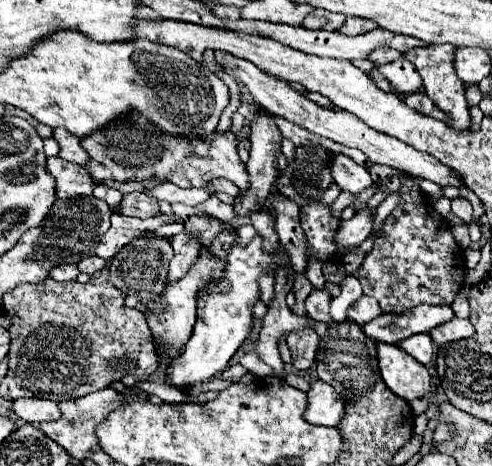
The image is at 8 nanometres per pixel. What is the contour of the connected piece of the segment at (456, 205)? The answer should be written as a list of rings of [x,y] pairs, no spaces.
[[[455,197],[455,199],[451,201],[451,209],[453,209],[453,213],[455,213],[459,219],[463,219],[465,223],[471,223],[471,219],[473,219],[473,207],[471,207],[471,203],[469,203],[467,199]]]

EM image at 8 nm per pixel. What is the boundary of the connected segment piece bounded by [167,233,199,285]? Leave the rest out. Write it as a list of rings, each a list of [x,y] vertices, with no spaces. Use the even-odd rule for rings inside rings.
[[[187,233],[175,235],[171,239],[171,245],[175,249],[175,257],[171,259],[171,265],[169,265],[167,285],[179,281],[189,271],[189,265],[197,261],[197,255],[199,255],[199,245],[195,245],[195,237],[187,237]]]

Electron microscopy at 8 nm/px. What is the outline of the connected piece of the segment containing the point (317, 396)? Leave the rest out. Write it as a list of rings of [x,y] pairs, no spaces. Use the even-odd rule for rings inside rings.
[[[315,381],[311,385],[311,389],[307,391],[309,397],[309,405],[307,405],[307,421],[311,421],[313,425],[327,425],[327,427],[335,427],[343,413],[345,413],[345,401],[341,399],[341,395],[337,395],[335,389],[331,389],[329,383],[325,381]]]

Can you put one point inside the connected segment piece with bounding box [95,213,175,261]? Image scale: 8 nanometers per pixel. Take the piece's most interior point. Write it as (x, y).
(123, 229)

